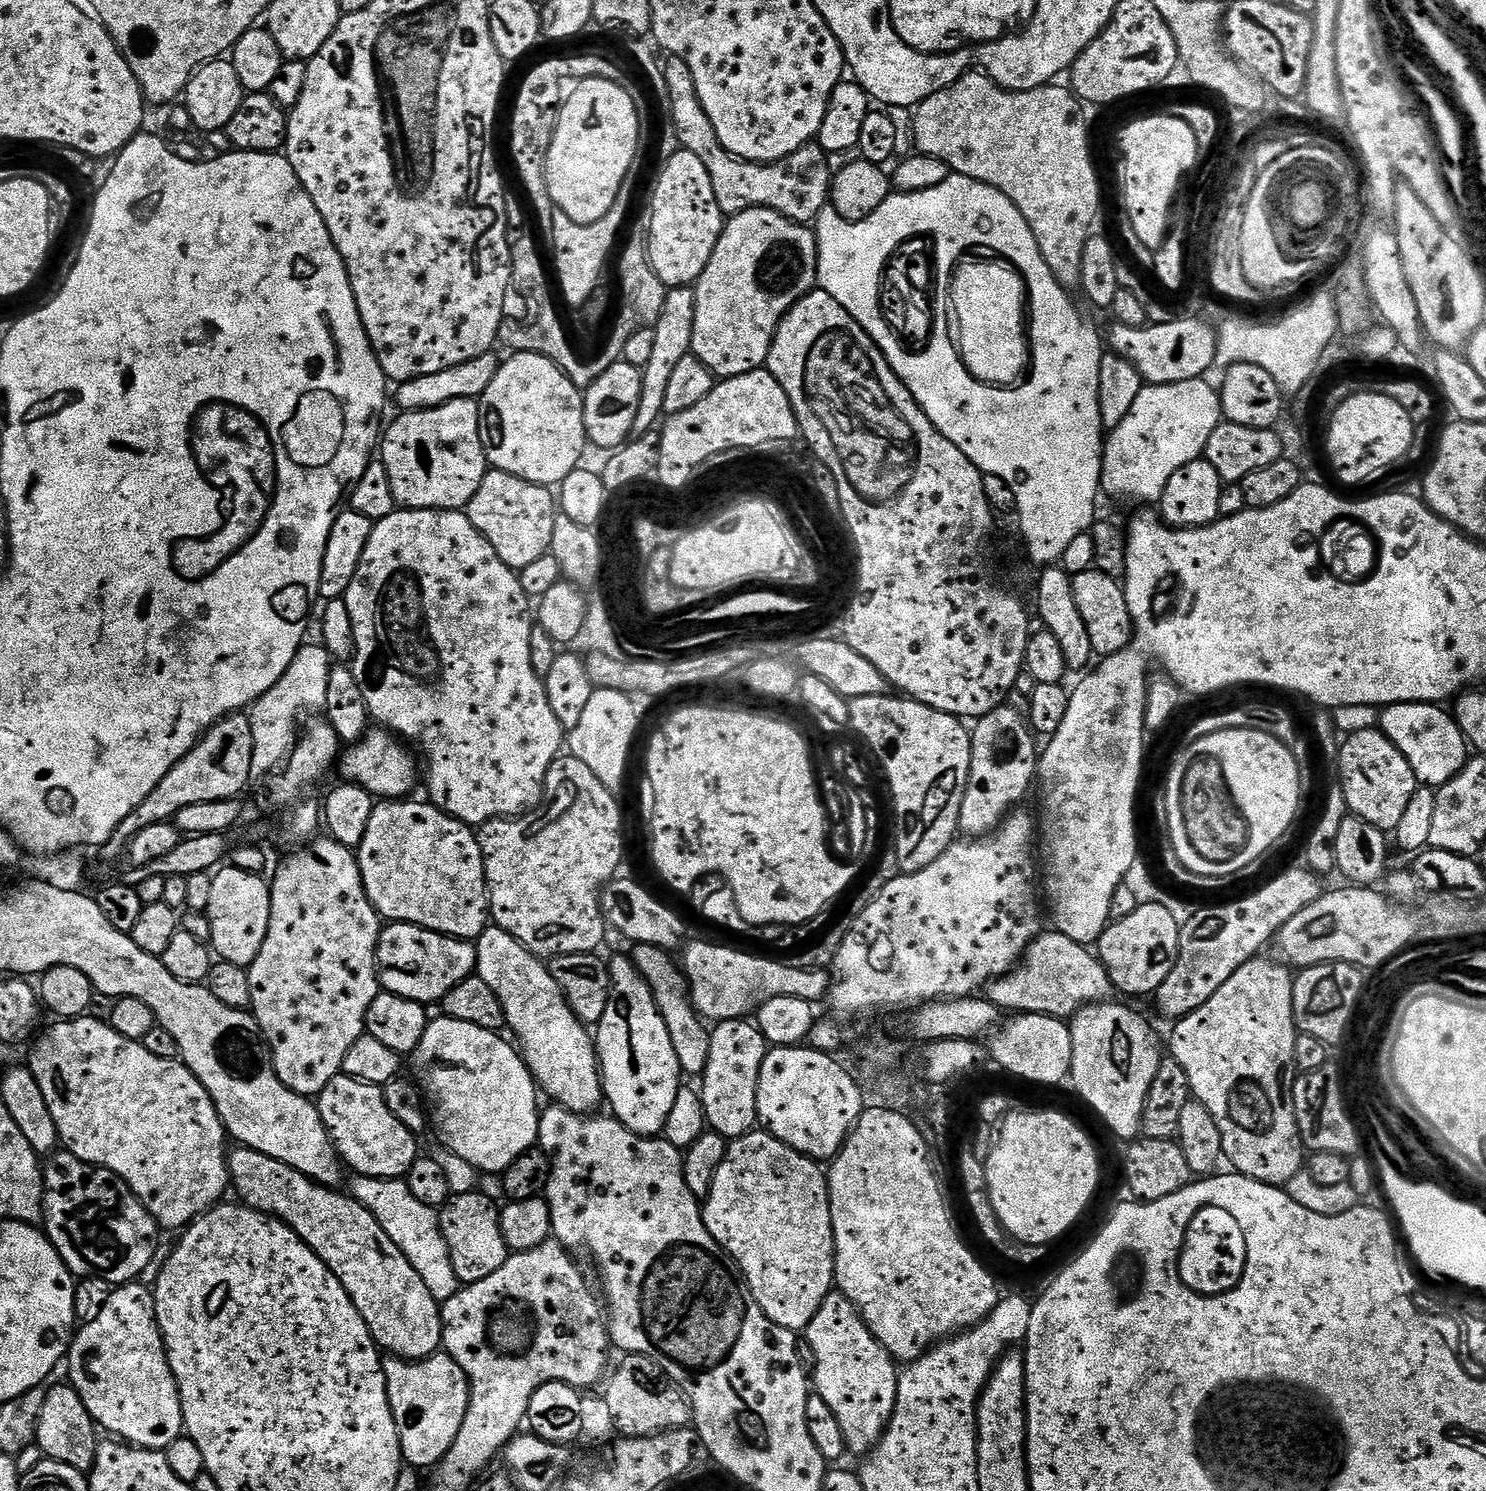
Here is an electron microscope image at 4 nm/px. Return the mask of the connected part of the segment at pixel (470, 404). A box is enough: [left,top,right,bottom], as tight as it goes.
[378,398,490,510]

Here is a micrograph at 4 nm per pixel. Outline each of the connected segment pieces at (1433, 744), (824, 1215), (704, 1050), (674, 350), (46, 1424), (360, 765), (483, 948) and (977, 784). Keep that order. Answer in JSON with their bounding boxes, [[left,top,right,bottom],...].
[[1379,704,1470,789],[702,1130,836,1333],[630,944,711,1075],[632,287,695,437],[36,1383,98,1474],[338,727,417,800],[475,926,604,1114],[959,706,1038,837]]

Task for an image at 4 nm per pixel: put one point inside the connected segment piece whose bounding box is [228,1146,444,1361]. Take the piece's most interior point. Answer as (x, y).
(403, 1317)

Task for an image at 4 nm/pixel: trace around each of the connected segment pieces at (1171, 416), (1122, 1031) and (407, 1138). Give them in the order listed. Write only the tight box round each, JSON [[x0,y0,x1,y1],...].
[[1100,378,1224,506],[1070,1003,1162,1142],[318,1074,418,1180]]

